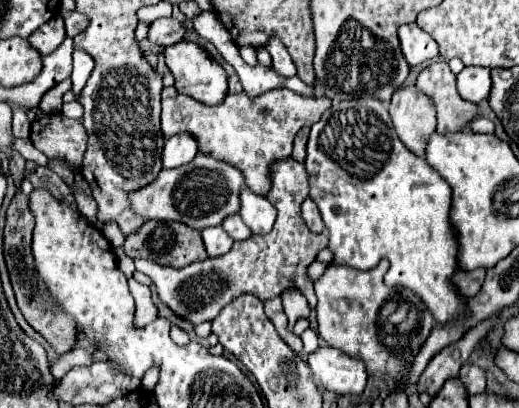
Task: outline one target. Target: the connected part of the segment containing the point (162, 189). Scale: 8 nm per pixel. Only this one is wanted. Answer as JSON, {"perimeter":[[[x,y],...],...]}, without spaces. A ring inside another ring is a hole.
{"perimeter":[[[198,152],[196,158],[186,166],[160,170],[154,182],[132,190],[128,200],[132,212],[144,220],[176,220],[188,224],[194,230],[204,230],[208,226],[222,224],[222,218],[238,212],[238,190],[242,186],[244,182],[240,170]]]}

